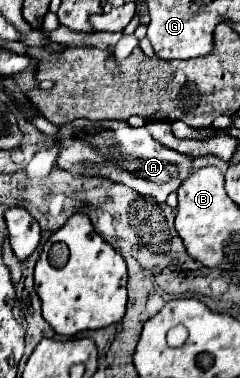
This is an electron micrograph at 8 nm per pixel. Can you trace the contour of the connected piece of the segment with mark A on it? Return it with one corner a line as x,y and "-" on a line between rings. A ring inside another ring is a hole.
73,120
71,124
65,124
65,134
59,136
57,146
59,168
71,174
101,174
113,182
133,188
141,196
151,196
157,202
165,202
165,198
195,172
193,156
171,150
151,138
145,128
131,128
127,122
119,120

